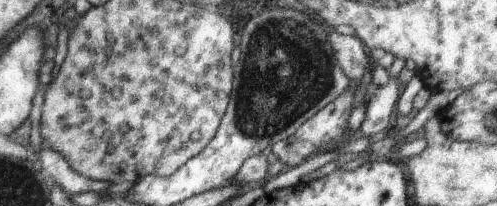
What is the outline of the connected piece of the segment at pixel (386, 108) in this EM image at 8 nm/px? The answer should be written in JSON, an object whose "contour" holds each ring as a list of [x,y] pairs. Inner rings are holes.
{"contour":[[[390,79],[385,85],[375,86],[367,82],[367,114],[360,129],[365,137],[371,137],[386,130],[397,109],[403,93],[403,86],[397,79]]]}

